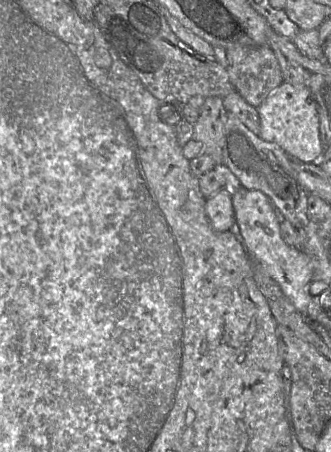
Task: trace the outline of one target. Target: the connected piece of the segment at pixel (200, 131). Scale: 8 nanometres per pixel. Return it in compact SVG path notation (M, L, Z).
M221 97L205 98L199 120L194 125L193 140L203 146L203 154L213 158L217 165L223 164L224 130L227 111Z

